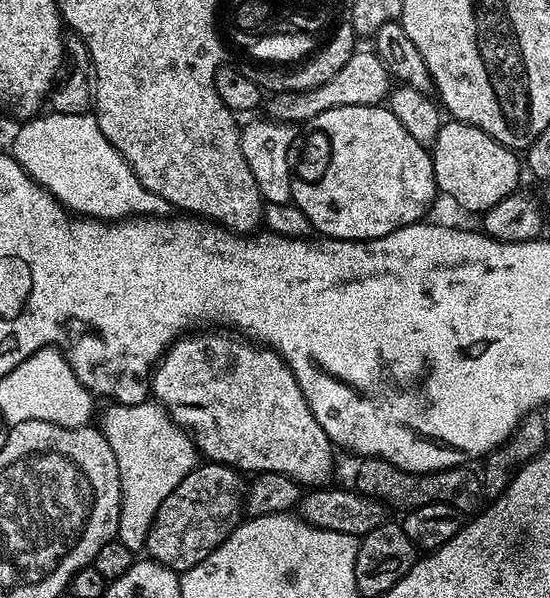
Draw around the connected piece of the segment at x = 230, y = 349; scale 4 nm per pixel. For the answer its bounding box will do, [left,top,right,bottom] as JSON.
[149,332,336,488]

